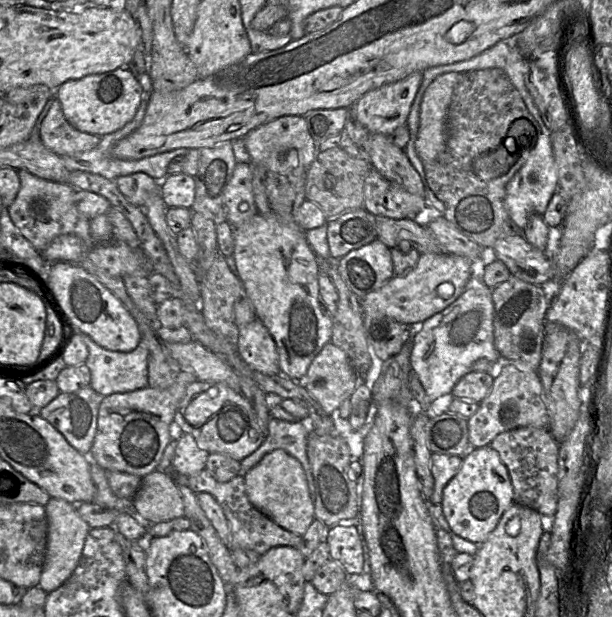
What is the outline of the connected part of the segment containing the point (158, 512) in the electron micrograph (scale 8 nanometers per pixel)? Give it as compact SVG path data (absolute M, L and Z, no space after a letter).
M155 470L142 478L133 498L133 510L144 523L156 524L183 517L184 503L173 475Z

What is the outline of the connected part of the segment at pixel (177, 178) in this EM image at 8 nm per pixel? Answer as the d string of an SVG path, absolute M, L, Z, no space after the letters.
M185 173L167 175L160 182L160 194L168 208L191 209L195 199L195 178Z

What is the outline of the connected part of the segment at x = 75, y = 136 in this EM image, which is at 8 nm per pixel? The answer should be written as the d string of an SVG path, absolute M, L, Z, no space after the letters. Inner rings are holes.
M57 99L40 126L40 139L46 148L59 156L92 150L100 142L99 136L74 128L65 118Z

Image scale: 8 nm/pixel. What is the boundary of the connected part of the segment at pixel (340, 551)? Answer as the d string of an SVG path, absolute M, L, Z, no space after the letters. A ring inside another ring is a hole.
M336 524L329 527L326 542L329 545L329 558L337 561L349 576L365 571L363 537L357 526Z

